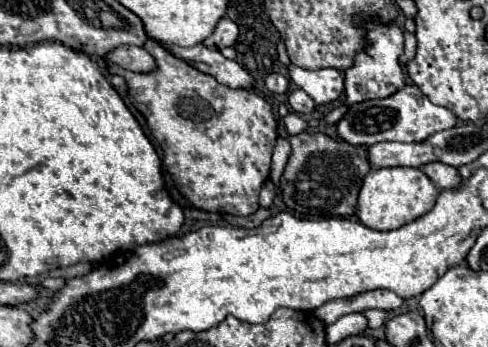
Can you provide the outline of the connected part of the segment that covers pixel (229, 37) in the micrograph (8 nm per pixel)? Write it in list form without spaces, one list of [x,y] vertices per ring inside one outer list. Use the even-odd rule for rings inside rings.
[[[223,16],[219,22],[217,22],[217,28],[215,32],[203,42],[209,50],[223,50],[227,46],[233,46],[235,40],[239,36],[239,28],[233,20],[229,20],[227,16]]]

